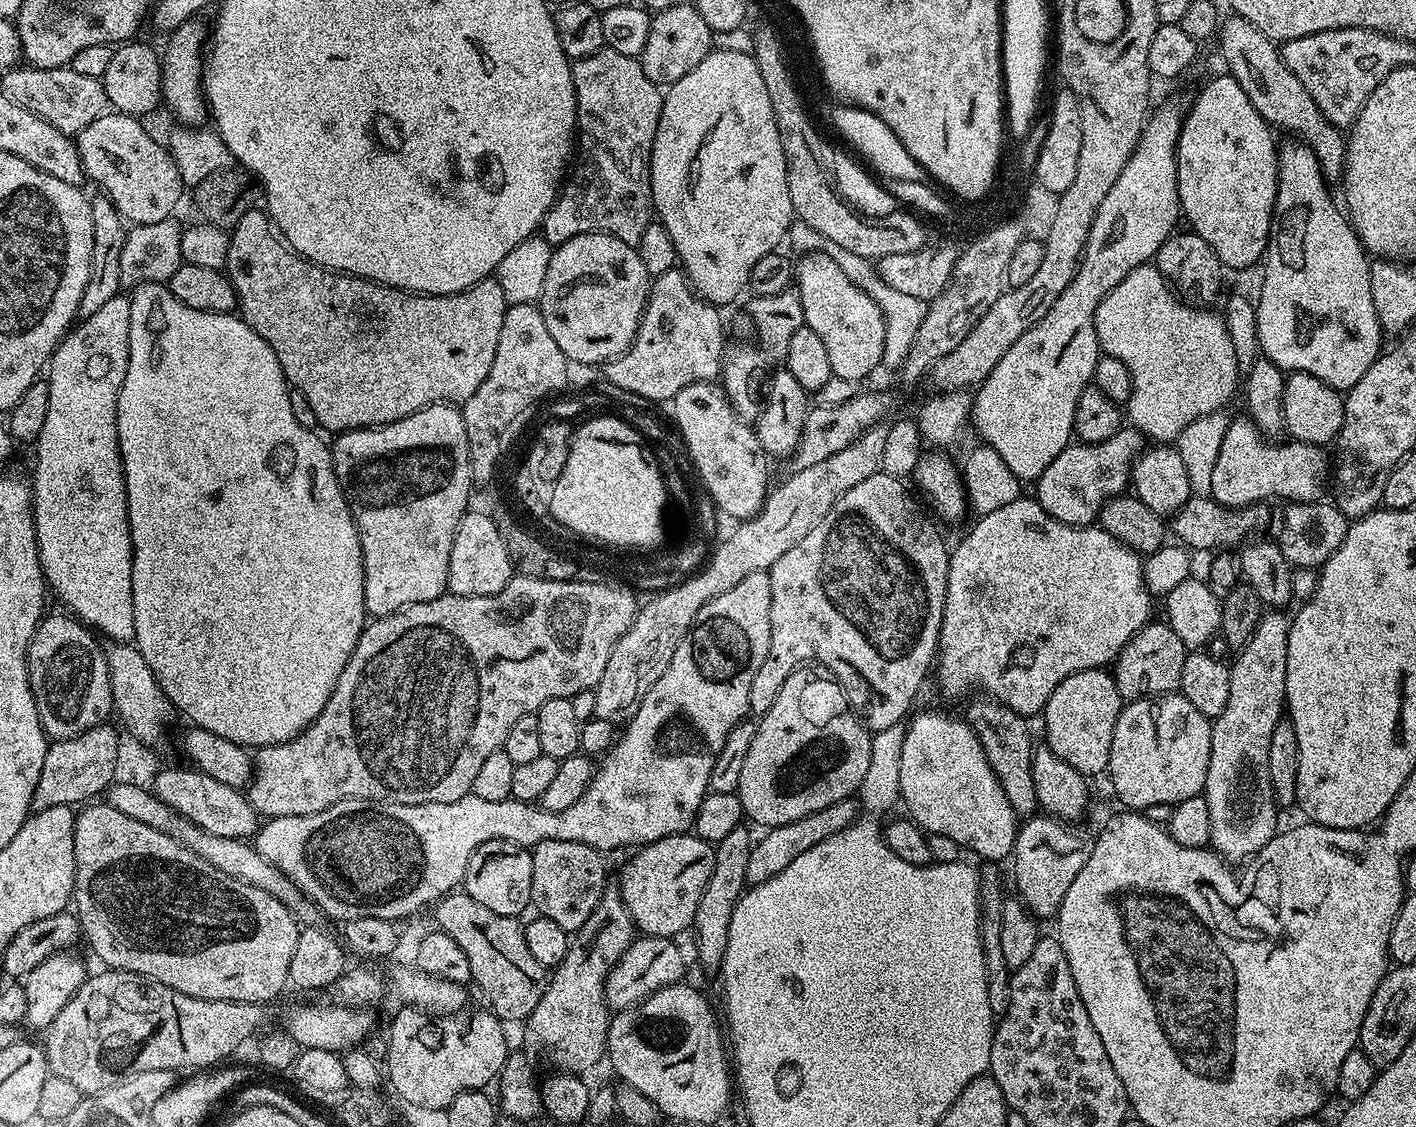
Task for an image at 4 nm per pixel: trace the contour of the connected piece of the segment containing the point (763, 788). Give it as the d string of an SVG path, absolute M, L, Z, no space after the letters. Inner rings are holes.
M812 666L797 668L788 675L786 682L782 682L782 690L778 690L774 706L759 717L750 750L746 750L746 762L742 762L742 775L735 791L740 797L743 815L767 830L798 822L798 818L806 818L806 814L814 814L814 810L855 797L870 766L872 737L873 733L850 714L849 697L831 675Z

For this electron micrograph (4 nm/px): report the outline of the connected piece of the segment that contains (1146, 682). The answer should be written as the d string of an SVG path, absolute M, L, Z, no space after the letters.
M1149 622L1135 632L1114 661L1114 675L1121 701L1172 694L1180 687L1186 649L1181 638L1166 622Z

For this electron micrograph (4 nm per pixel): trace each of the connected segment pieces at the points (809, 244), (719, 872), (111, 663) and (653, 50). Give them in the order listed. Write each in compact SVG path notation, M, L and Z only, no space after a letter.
M799 222L793 223L792 227L788 229L786 244L796 254L821 252L830 258L834 258L834 263L846 274L846 278L850 278L850 282L854 282L854 286L858 286L867 296L874 298L878 310L882 310L882 318L886 326L886 342L882 350L882 361L904 360L906 358L910 346L916 340L918 326L922 326L922 318L926 307L925 301L914 298L911 294L902 294L901 291L894 290L894 286L890 286L890 282L882 282L873 261L836 245L833 240L826 238L826 234L822 234L810 226Z
M744 826L731 830L726 838L714 844L716 857L714 870L710 874L710 882L706 882L706 890L702 894L702 902L698 902L694 933L696 932L696 956L704 968L719 969L724 959L724 947L728 937L730 918L734 914L736 904L746 891L746 865L750 862L750 850L754 836Z
M108 642L103 645L106 666L110 674L110 690L112 691L112 706L115 715L120 720L126 732L153 750L168 740L168 727L172 724L174 709L168 700L168 695L160 688L160 683L154 678L146 658L137 650L132 642Z
M682 2L678 6L661 8L652 16L650 35L646 37L646 46L638 59L650 82L667 86L678 82L682 74L690 74L690 70L694 70L713 48L714 33L710 26L706 26L706 18L698 14L695 3Z

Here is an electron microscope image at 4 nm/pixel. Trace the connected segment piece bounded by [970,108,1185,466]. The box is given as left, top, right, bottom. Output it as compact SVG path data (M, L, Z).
M1160 108L1157 112L1153 111L1149 115L1144 126L1144 133L1140 136L1140 141L1130 158L1130 162L1126 162L1122 174L1118 174L1118 182L1114 182L1114 186L1110 186L1110 194L1106 194L1106 198L1102 198L1102 206L1098 206L1094 226L1090 226L1090 234L1084 247L1082 263L1077 267L1076 276L1070 282L1070 286L1066 286L1066 290L1062 290L1058 302L1054 302L1054 306L1050 306L1050 310L1046 310L1044 317L1030 330L1026 330L1026 334L1022 334L1022 338L1018 338L1018 342L1014 342L1014 346L1010 346L1010 350L1006 350L1006 354L1002 354L1002 362L998 362L998 366L994 366L994 370L990 370L990 374L984 379L983 384L975 389L970 424L976 427L977 434L984 439L981 441L987 447L994 449L1007 464L1019 466L1024 460L1024 448L1044 448L1042 460L1044 464L1049 464L1054 462L1054 458L1058 458L1058 454L1062 454L1062 450L1068 447L1073 439L1072 427L1074 426L1076 403L1082 394L1082 390L1093 383L1092 375L1096 369L1096 363L1099 362L1102 355L1098 334L1096 333L1096 311L1098 306L1102 302L1102 298L1106 298L1106 294L1110 294L1110 290L1114 290L1114 286L1118 286L1122 282L1122 278L1126 278L1126 274L1130 274L1138 266L1149 263L1155 257L1159 248L1167 242L1169 236L1177 231L1178 226L1176 226L1176 223L1181 223L1180 195L1178 194L1178 182L1176 181L1176 144L1180 141L1180 127L1184 122L1184 117L1185 113L1183 111L1179 112L1176 108Z

